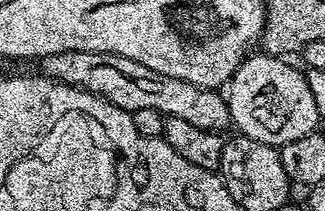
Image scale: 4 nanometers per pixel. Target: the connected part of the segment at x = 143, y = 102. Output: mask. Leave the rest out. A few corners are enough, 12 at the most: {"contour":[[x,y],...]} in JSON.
{"contour":[[65,51],[38,72],[130,114],[229,125],[222,92],[125,55]]}

